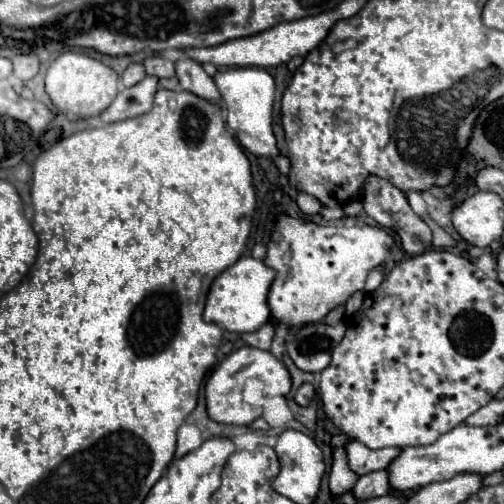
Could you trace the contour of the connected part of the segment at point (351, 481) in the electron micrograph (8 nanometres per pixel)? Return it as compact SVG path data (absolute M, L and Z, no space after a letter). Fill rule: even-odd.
M336 434L332 436L332 470L330 470L330 494L342 496L350 492L358 480L356 472L348 468L348 456L346 456L346 444L350 442L348 436Z

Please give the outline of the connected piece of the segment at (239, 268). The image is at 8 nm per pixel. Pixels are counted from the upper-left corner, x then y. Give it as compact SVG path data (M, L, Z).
M242 256L236 264L226 268L214 282L208 292L206 308L204 308L204 320L222 324L228 332L242 334L242 332L256 332L270 320L270 308L268 308L268 290L274 282L276 272L268 268L262 260L256 260L252 256Z

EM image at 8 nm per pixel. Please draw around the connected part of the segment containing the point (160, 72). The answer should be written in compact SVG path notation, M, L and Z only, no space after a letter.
M160 56L146 58L144 68L146 68L146 74L152 74L156 78L172 78L174 76L174 64Z

